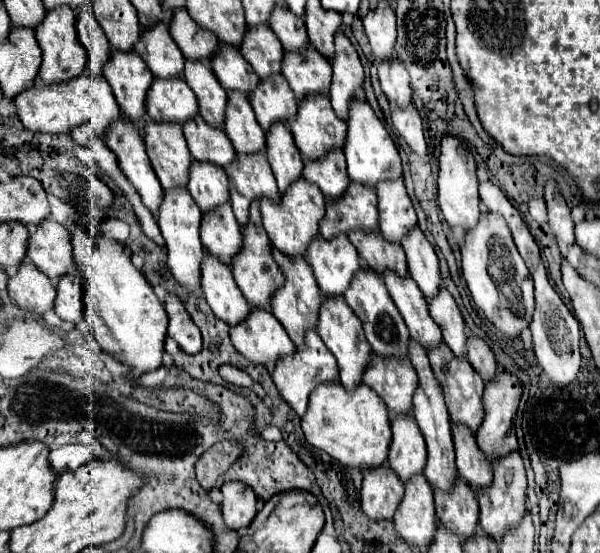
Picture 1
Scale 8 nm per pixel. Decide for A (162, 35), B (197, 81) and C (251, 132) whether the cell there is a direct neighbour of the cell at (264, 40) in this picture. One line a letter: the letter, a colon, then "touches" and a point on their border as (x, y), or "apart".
A: apart
B: apart
C: apart

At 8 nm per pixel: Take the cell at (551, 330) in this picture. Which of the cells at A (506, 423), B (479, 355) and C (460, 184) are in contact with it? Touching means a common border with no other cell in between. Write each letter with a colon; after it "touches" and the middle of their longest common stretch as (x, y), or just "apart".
A: apart
B: apart
C: touches (479, 196)

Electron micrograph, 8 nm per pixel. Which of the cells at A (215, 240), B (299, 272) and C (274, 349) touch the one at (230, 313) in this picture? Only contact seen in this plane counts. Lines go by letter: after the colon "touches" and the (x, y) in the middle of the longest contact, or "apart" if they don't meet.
A: touches (218, 259)
B: apart
C: touches (242, 321)

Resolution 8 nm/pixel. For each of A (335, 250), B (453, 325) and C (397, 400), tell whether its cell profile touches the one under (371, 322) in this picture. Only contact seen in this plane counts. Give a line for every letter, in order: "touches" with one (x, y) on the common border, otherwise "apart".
A: touches (351, 282)
B: apart
C: touches (389, 358)

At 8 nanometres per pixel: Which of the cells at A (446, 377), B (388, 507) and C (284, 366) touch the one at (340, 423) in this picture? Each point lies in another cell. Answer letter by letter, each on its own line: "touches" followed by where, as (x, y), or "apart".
A: apart
B: touches (375, 468)
C: touches (310, 395)

